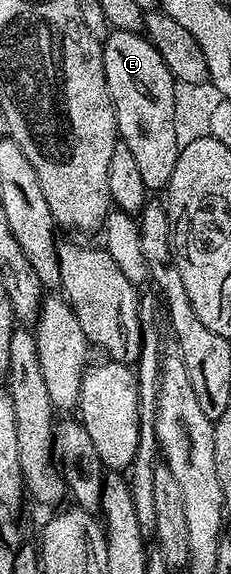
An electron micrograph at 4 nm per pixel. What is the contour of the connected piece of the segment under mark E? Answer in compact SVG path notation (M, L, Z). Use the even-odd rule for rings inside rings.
M112 30L103 39L106 84L114 104L119 141L130 148L138 163L142 184L150 192L167 191L174 164L178 164L181 145L174 132L174 92L176 79L158 56L154 44L134 30Z

